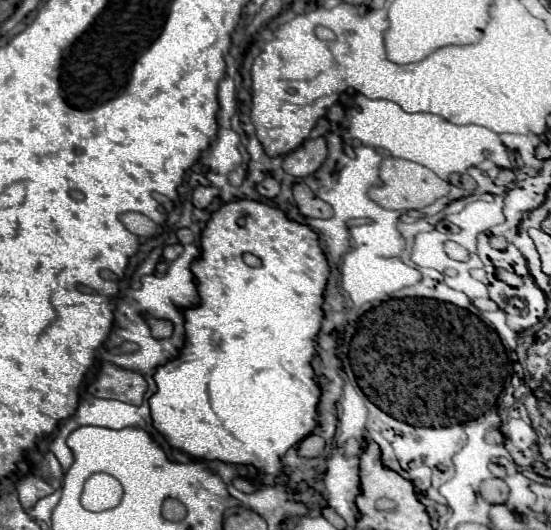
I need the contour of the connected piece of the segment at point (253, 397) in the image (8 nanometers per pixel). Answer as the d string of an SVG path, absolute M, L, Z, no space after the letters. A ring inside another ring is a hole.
M234 200L226 202L220 206L218 212L212 214L208 220L206 228L202 230L202 240L200 240L200 258L192 262L192 274L196 278L196 290L200 296L200 302L192 308L180 308L184 314L184 328L186 328L186 338L184 338L184 348L180 350L176 360L170 360L162 366L156 368L154 372L154 382L156 382L156 392L148 398L150 404L150 414L152 414L152 426L166 438L166 442L180 450L190 454L196 460L220 460L224 464L238 464L238 466L254 466L258 472L272 474L276 484L284 484L288 476L284 474L284 466L280 458L286 454L286 450L298 446L298 442L314 432L318 426L318 402L320 402L320 386L314 380L314 368L312 360L316 356L316 338L322 326L322 302L324 302L324 292L330 276L330 266L326 262L326 256L318 244L318 234L310 230L308 226L302 226L298 222L292 222L286 218L286 214L278 208L272 208L264 202L256 200ZM250 252L262 260L260 268L250 268L244 264L242 256Z

